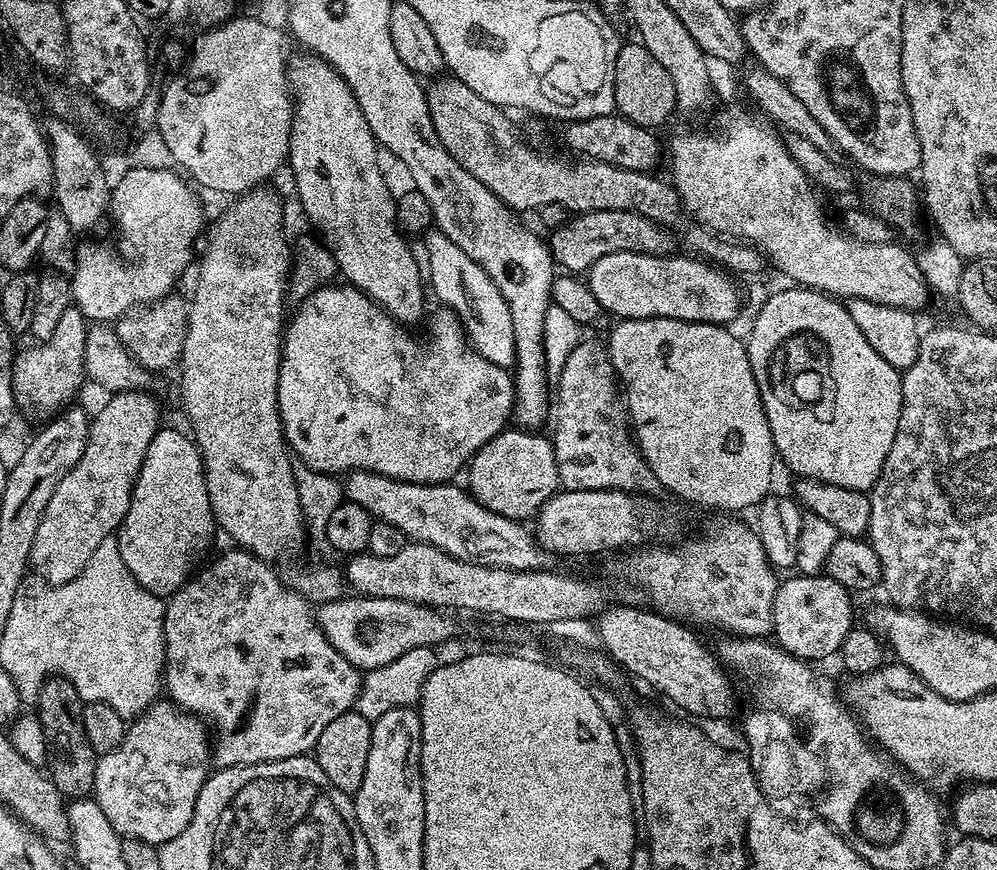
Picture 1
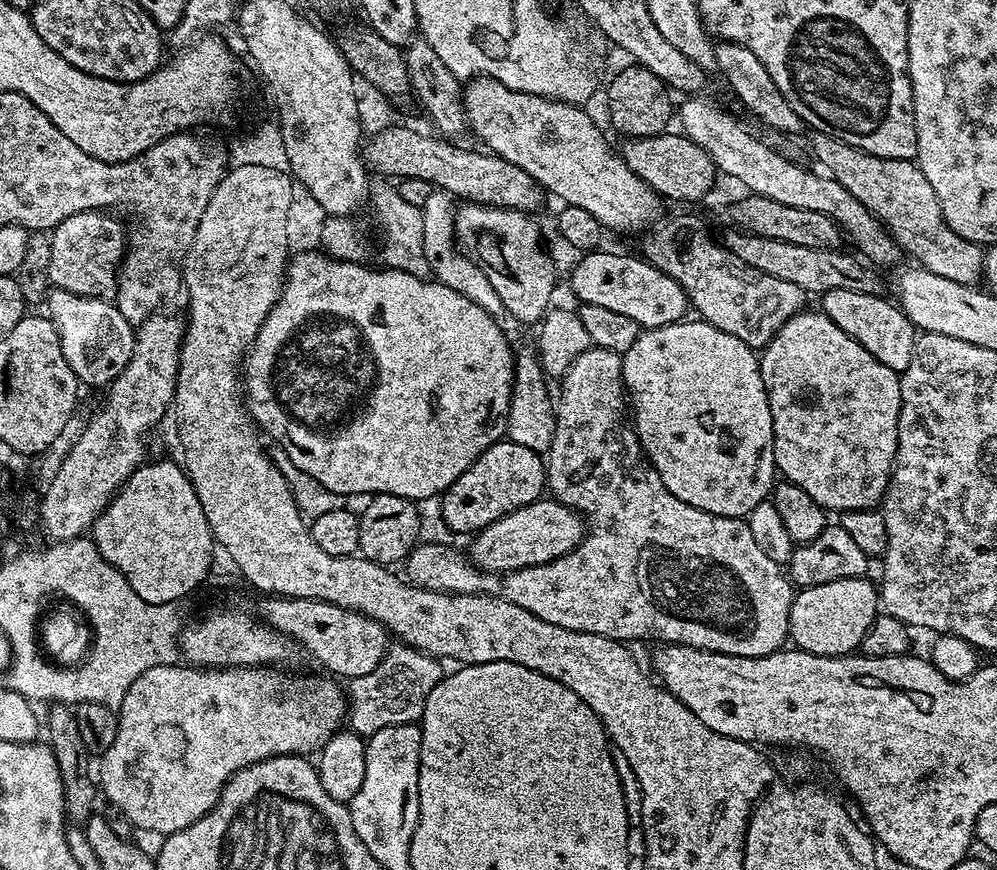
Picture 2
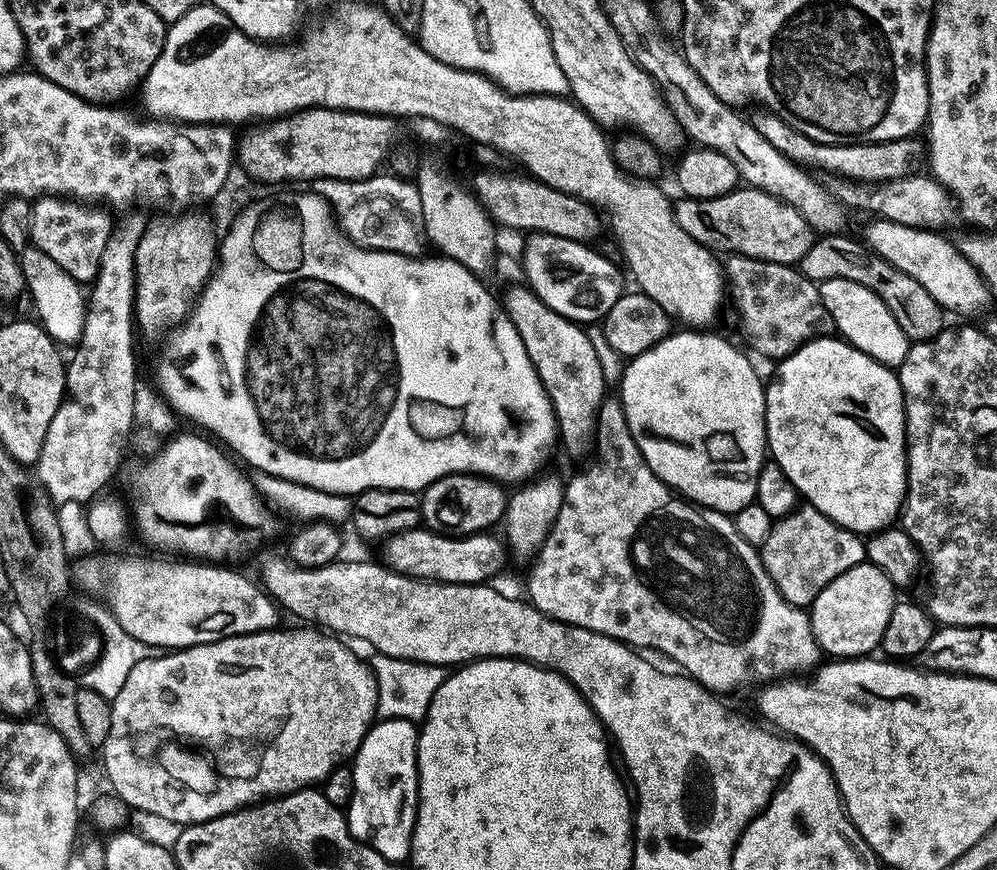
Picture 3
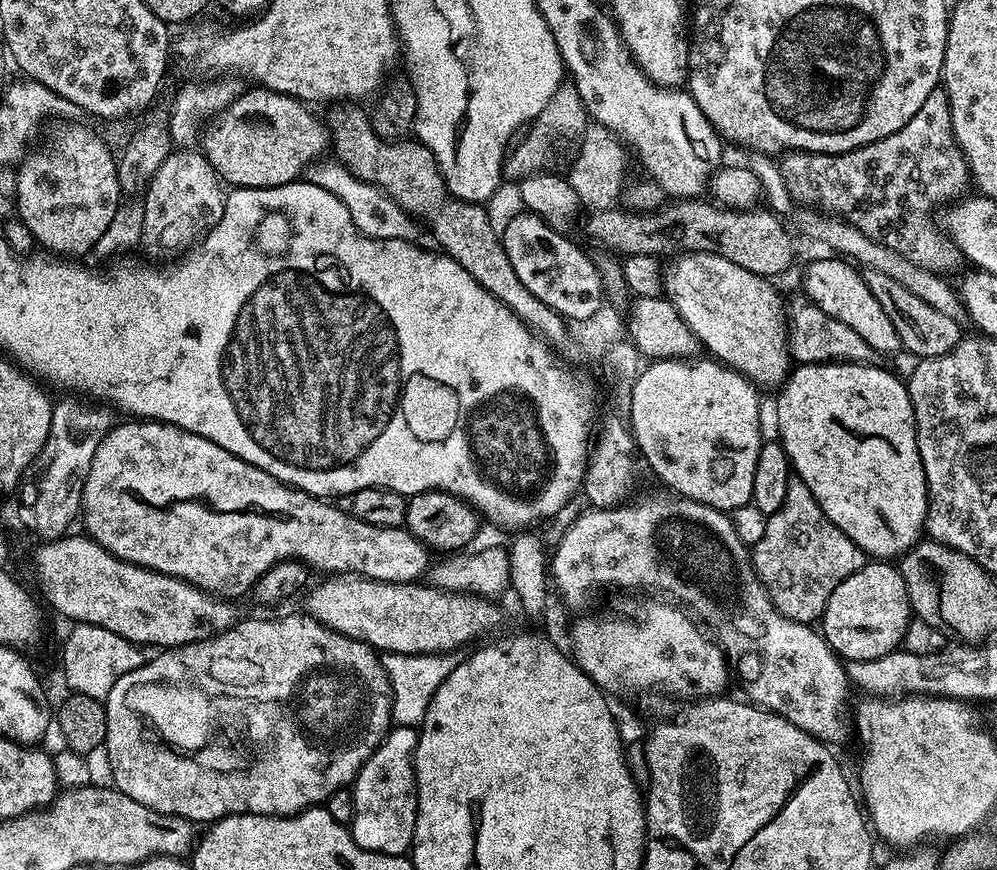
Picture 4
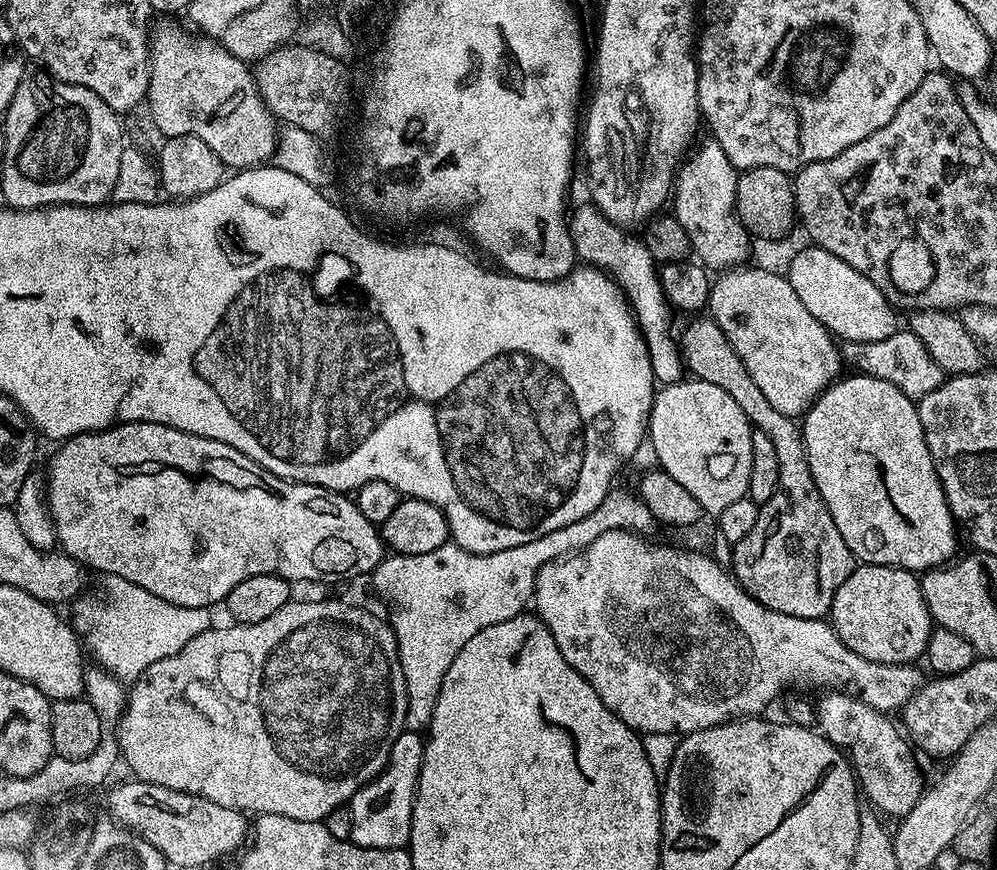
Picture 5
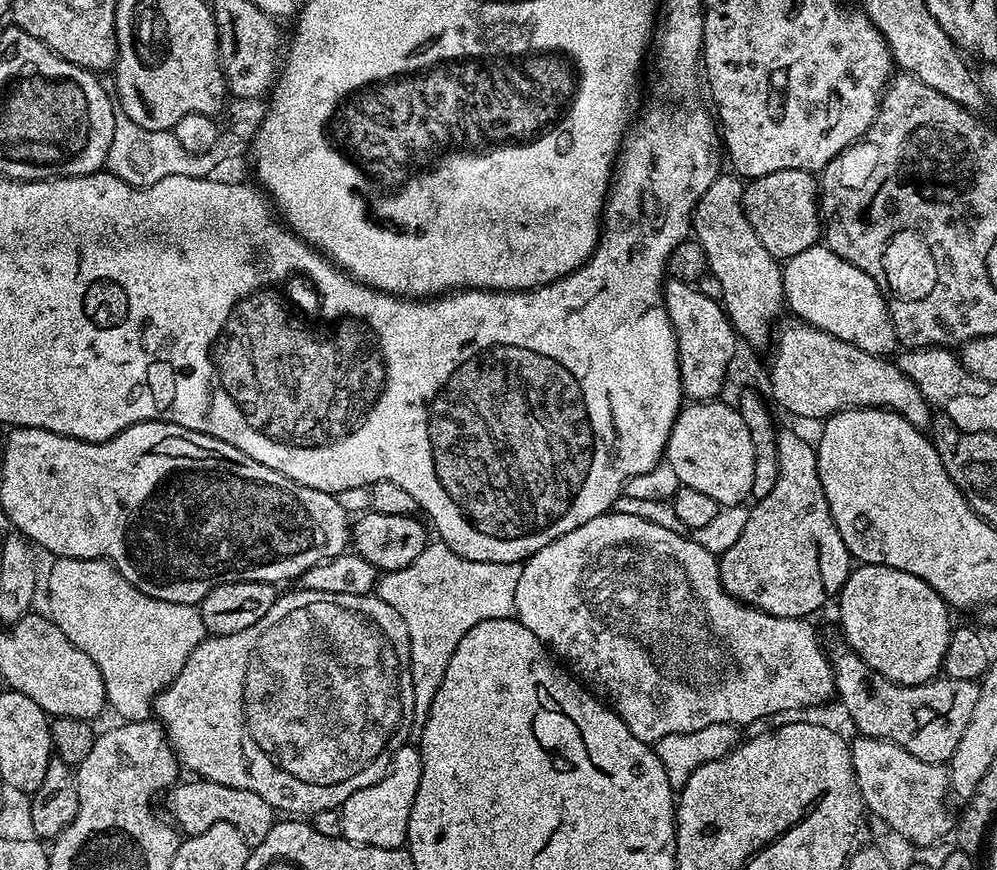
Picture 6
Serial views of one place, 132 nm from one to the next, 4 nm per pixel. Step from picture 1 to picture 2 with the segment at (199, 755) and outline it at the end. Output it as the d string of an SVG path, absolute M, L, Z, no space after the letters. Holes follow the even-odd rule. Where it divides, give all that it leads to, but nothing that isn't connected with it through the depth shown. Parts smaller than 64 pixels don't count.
M177 662L159 664L134 678L134 684L126 690L126 698L122 698L118 709L118 734L102 754L104 761L98 764L98 780L103 795L104 792L108 795L107 803L117 807L124 819L135 827L171 834L205 816L218 802L228 779L238 770L272 756L307 757L319 753L345 723L345 689L339 688L336 685L339 683L332 678L308 680L297 688L280 689L280 676L276 671L272 666L201 668ZM188 736L218 738L214 742L222 746L218 746L218 752L216 748L214 752L208 752L210 756L204 760L202 754L200 760L192 760L188 754L198 754L198 748L188 746Z

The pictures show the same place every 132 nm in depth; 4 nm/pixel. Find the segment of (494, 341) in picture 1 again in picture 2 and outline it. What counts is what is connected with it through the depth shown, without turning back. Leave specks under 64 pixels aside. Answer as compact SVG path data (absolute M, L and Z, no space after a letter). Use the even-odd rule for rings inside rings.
M434 190L424 203L422 221L423 249L429 262L431 275L441 284L450 286L450 290L458 290L458 294L482 306L482 310L486 310L486 314L490 314L495 320L507 321L508 311L506 306L502 306L502 298L498 298L494 286L490 286L490 278L486 278L486 274L482 274L482 270L475 262L460 251L460 245L456 242L456 214L453 197Z

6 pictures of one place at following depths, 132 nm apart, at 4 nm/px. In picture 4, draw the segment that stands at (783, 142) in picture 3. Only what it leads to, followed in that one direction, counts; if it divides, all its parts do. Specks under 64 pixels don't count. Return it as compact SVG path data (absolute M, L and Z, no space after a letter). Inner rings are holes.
M938 86L932 91L930 98L922 102L922 110L918 110L918 114L914 114L914 118L910 118L910 122L906 122L902 130L878 142L856 148L852 152L829 154L788 150L783 154L784 161L781 159L778 167L793 197L805 196L806 199L821 204L824 207L821 209L849 220L870 239L880 241L890 250L898 250L898 254L905 256L910 262L937 274L944 274L947 268L961 262L962 255L956 244L948 239L947 232L938 227L937 221L936 224L932 221L932 211L936 204L943 205L953 198L963 197L969 191L967 188L970 188L968 163L964 161L962 150L957 146L952 133L950 102L943 87Z

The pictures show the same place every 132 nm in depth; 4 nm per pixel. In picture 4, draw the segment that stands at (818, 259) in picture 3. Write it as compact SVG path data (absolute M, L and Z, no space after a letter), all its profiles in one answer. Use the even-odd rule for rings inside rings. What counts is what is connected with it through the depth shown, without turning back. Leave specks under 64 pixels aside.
M864 268L862 275L866 286L870 286L870 294L878 298L878 306L886 310L886 318L894 322L894 330L898 334L901 345L909 348L916 358L927 356L942 356L950 351L962 339L962 326L954 322L954 318L946 318L942 310L934 310L934 306L918 298L910 290L902 286L902 282L894 282L887 274L880 274L873 268Z

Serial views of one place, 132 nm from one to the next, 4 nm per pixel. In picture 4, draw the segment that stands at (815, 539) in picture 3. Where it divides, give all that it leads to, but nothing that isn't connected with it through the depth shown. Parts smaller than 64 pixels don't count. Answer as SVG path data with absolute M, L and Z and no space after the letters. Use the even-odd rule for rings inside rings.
M799 478L788 483L786 502L769 516L766 530L756 544L751 545L752 564L768 597L779 612L799 624L812 624L823 617L826 602L834 590L850 574L866 563L863 552L818 506L810 486Z

